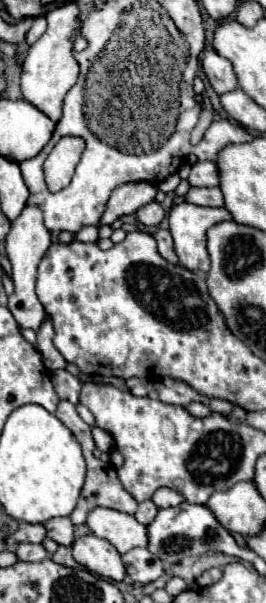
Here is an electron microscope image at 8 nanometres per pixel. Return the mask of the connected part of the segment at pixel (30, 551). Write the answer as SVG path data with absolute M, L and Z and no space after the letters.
M19 544L17 552L19 560L27 560L27 562L41 562L47 558L47 550L43 548L43 544Z

